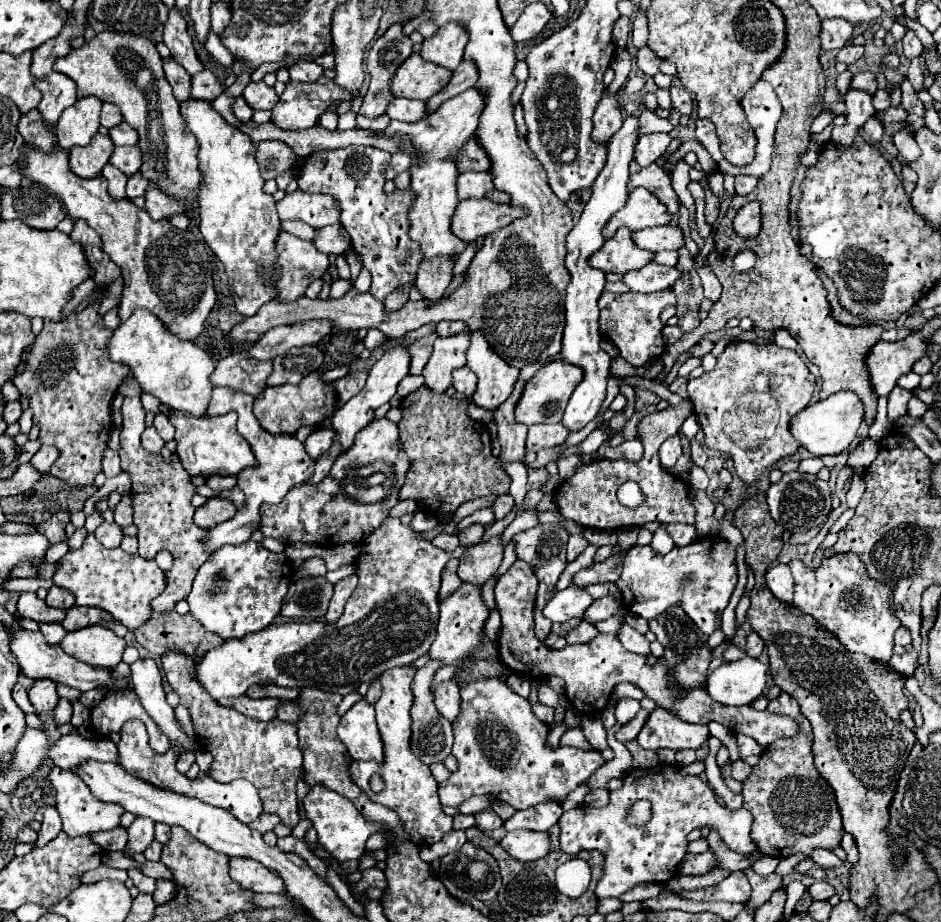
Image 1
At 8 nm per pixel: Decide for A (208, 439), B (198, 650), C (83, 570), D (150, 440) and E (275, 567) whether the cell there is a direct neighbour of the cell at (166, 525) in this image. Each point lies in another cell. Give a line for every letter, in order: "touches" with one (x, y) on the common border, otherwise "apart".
A: touches (182, 464)
B: touches (163, 612)
C: touches (159, 593)
D: touches (143, 445)
E: touches (197, 573)

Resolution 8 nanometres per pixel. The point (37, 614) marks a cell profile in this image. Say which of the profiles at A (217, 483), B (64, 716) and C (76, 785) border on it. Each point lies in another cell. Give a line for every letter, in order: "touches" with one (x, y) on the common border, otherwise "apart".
A: apart
B: apart
C: apart

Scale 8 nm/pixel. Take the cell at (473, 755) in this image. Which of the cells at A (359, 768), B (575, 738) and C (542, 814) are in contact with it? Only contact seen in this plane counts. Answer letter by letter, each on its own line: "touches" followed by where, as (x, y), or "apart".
A: touches (438, 795)
B: touches (576, 747)
C: touches (537, 803)

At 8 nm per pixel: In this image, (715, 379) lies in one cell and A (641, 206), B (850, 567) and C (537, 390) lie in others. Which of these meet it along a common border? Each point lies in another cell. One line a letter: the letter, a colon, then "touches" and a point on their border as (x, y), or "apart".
A: apart
B: apart
C: apart

